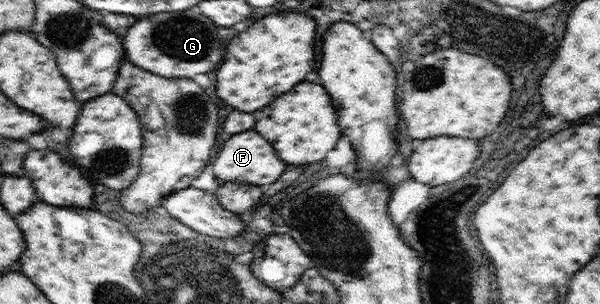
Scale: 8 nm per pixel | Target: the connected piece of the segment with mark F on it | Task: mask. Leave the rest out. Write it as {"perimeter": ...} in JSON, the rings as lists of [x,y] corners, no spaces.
{"perimeter":[[[255,129],[236,133],[229,140],[219,144],[209,167],[213,167],[213,175],[218,183],[240,181],[243,184],[252,183],[261,187],[274,184],[283,174],[283,169],[286,169],[285,163],[277,157],[275,149],[271,149],[271,145],[263,137],[259,137]]]}

